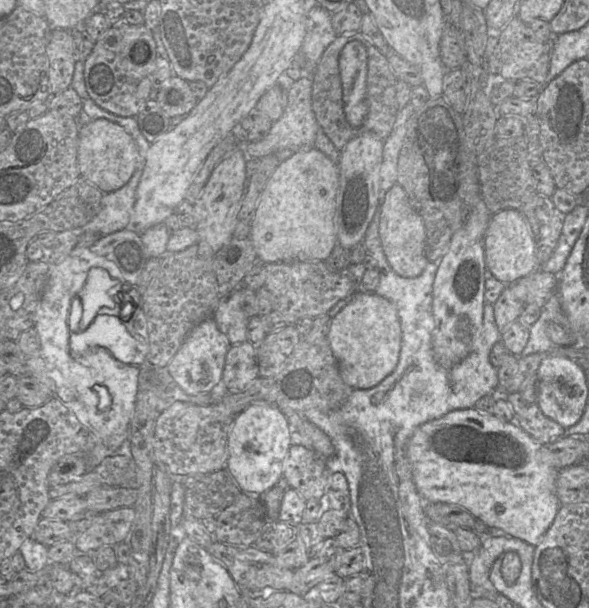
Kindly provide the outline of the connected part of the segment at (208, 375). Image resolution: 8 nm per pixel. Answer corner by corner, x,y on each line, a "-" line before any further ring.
210,317
188,333
166,369
183,393
207,394
222,380
225,358
230,346
232,345
219,330
214,318

